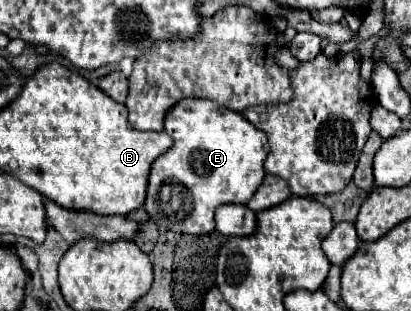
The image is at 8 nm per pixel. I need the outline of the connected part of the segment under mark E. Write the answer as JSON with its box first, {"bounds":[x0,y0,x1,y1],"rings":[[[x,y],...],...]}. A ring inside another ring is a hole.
{"bounds":[144,98,268,236],"rings":[[[184,98],[168,110],[164,118],[164,132],[174,140],[174,144],[152,162],[144,210],[148,212],[150,220],[164,230],[192,236],[208,234],[214,230],[214,210],[220,204],[246,204],[260,186],[264,178],[264,160],[268,156],[266,134],[244,120],[240,112],[224,110],[212,100],[196,98]]]}

